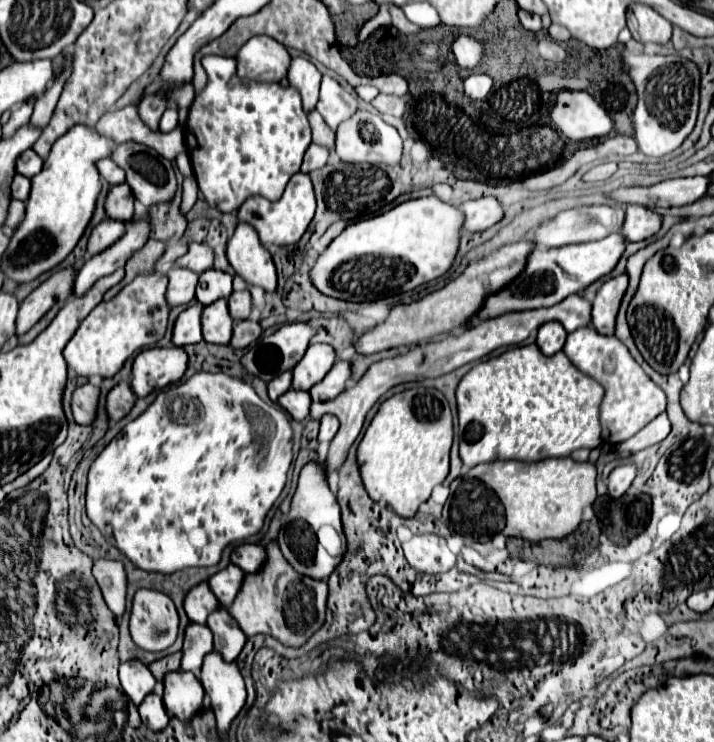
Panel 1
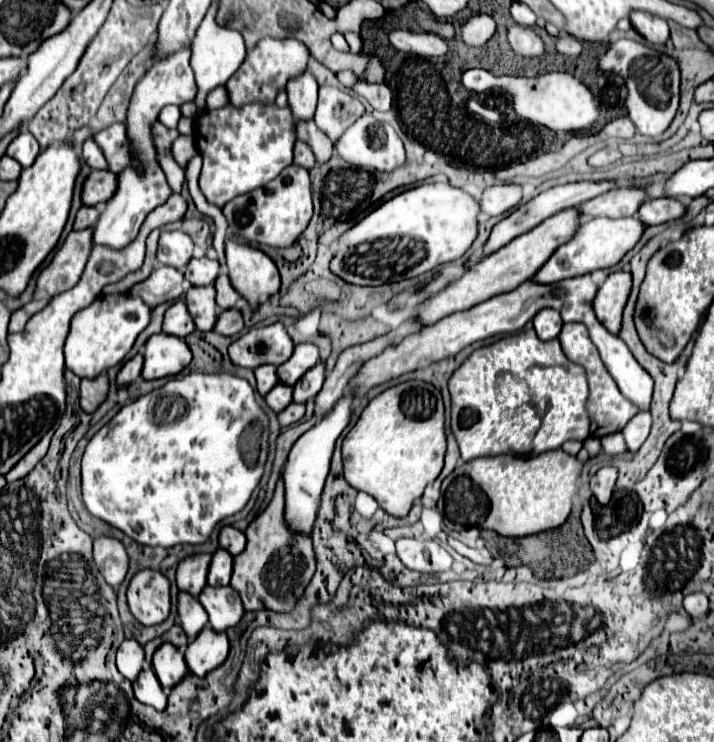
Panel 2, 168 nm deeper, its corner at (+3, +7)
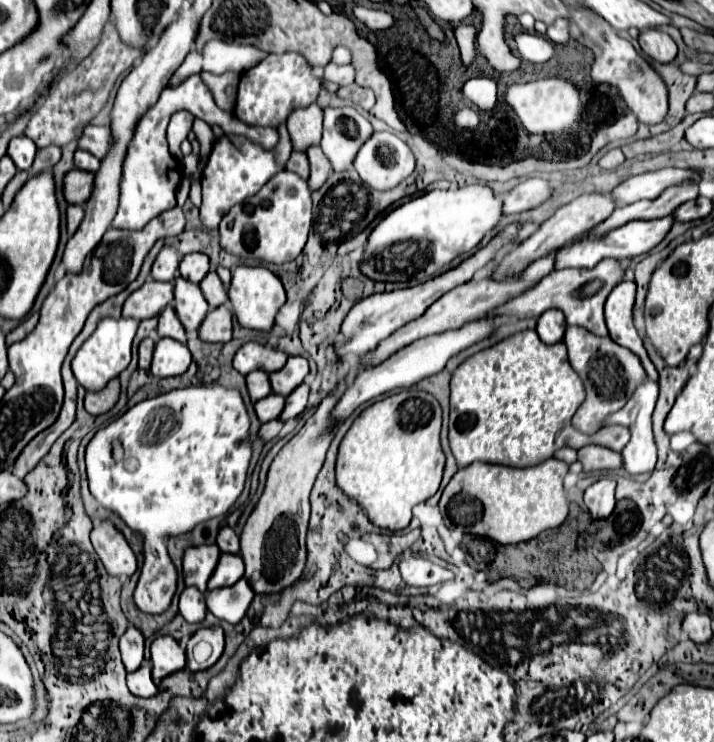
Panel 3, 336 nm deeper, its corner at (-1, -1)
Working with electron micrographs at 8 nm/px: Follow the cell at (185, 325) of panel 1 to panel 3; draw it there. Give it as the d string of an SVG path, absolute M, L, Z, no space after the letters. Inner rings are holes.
M166 307L162 313L160 313L160 321L158 321L158 335L160 337L170 337L170 339L176 339L180 343L186 343L186 329L184 325L180 323L176 311L172 307Z

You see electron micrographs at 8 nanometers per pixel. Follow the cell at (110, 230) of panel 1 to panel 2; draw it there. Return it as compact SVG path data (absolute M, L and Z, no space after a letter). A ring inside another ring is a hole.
M82 205L76 213L76 219L74 219L74 229L86 229L90 225L96 225L98 221L98 209L96 207L88 207L88 205Z

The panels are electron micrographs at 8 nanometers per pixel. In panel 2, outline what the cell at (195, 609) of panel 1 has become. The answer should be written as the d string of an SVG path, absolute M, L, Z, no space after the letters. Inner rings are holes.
M196 553L178 563L176 569L176 581L180 591L188 591L192 595L198 595L206 585L206 575L210 567L210 553Z

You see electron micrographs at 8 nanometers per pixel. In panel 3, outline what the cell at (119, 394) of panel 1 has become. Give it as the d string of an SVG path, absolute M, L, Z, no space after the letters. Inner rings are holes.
M144 339L144 341L140 343L140 361L138 361L138 367L140 367L140 369L150 369L152 351L154 351L154 341L152 341L152 339Z

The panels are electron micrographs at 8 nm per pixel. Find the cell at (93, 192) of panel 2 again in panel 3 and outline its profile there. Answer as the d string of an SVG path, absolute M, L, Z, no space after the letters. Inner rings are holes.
M80 169L70 171L64 177L64 195L72 205L84 205L94 191L94 173L86 173Z

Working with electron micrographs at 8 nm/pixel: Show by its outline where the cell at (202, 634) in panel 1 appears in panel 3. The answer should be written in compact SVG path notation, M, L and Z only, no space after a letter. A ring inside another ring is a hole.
M186 587L180 595L180 615L188 623L200 623L206 617L206 605L204 605L204 593L198 589Z

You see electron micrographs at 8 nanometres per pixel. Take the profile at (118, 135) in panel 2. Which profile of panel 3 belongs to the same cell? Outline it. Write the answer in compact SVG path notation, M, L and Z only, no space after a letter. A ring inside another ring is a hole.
M88 125L88 129L84 129L78 145L84 151L90 151L94 157L104 159L110 153L114 139L112 139L112 131L108 127L94 127Z

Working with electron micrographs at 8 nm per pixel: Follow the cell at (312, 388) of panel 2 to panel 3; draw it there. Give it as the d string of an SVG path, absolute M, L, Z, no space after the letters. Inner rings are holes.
M302 383L300 387L296 387L286 397L286 407L284 407L284 413L280 415L280 419L282 421L288 421L288 419L298 417L306 409L306 405L308 405L308 395L310 395L310 387L306 383Z

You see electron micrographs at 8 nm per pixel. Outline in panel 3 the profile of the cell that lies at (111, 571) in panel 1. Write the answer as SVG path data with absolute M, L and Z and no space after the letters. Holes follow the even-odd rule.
M110 521L98 523L92 529L90 539L100 561L104 563L104 569L112 573L112 577L118 577L124 581L136 571L136 557L130 545Z

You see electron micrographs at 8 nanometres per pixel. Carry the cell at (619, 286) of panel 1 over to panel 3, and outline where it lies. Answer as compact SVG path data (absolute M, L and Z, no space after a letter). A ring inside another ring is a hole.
M622 281L618 283L612 293L608 295L604 306L604 316L610 339L632 353L638 355L644 371L650 371L654 365L648 359L646 349L642 347L642 339L636 333L636 327L632 323L632 307L634 307L634 295L636 295L636 283L634 281Z

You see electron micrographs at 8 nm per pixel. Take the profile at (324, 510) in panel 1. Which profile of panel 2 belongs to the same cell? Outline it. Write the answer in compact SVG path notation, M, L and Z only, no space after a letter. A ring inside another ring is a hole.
M344 393L342 399L336 403L336 407L332 407L332 413L328 413L328 417L322 417L312 429L302 433L300 439L290 449L284 467L284 483L286 483L286 521L294 531L306 535L312 533L312 525L320 505L320 493L330 469L334 443L344 431L344 427L350 423L350 413L352 413L352 393Z

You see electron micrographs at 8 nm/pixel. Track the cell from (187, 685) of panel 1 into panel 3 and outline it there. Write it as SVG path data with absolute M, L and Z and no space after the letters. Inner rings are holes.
M158 637L152 643L150 653L152 653L152 677L156 685L160 685L162 679L186 667L186 653L172 637Z

